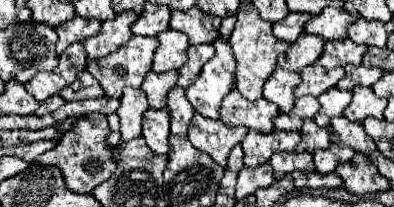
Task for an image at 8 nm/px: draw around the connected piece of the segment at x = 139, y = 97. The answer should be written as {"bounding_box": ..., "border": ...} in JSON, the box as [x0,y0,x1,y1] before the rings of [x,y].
{"bounding_box":[118,87,148,141],"border":[[[126,87],[122,95],[122,105],[118,109],[122,141],[130,141],[142,135],[142,117],[148,109],[148,99],[142,89]]]}

